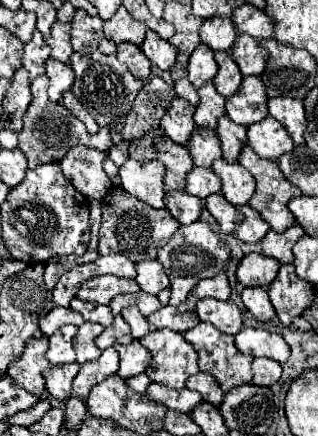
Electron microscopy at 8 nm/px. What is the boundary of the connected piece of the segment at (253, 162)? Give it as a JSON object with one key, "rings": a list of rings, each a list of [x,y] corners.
{"rings":[[[248,145],[242,149],[238,163],[240,163],[244,169],[248,169],[248,171],[252,173],[252,177],[256,179],[256,191],[254,191],[252,199],[248,201],[248,205],[250,205],[252,209],[256,209],[256,211],[270,223],[270,227],[272,227],[276,233],[284,233],[288,227],[294,225],[294,215],[292,215],[290,209],[288,209],[288,201],[290,201],[292,197],[300,197],[302,191],[300,191],[298,187],[290,185],[290,183],[284,179],[284,175],[280,173],[276,161],[258,157]]]}

